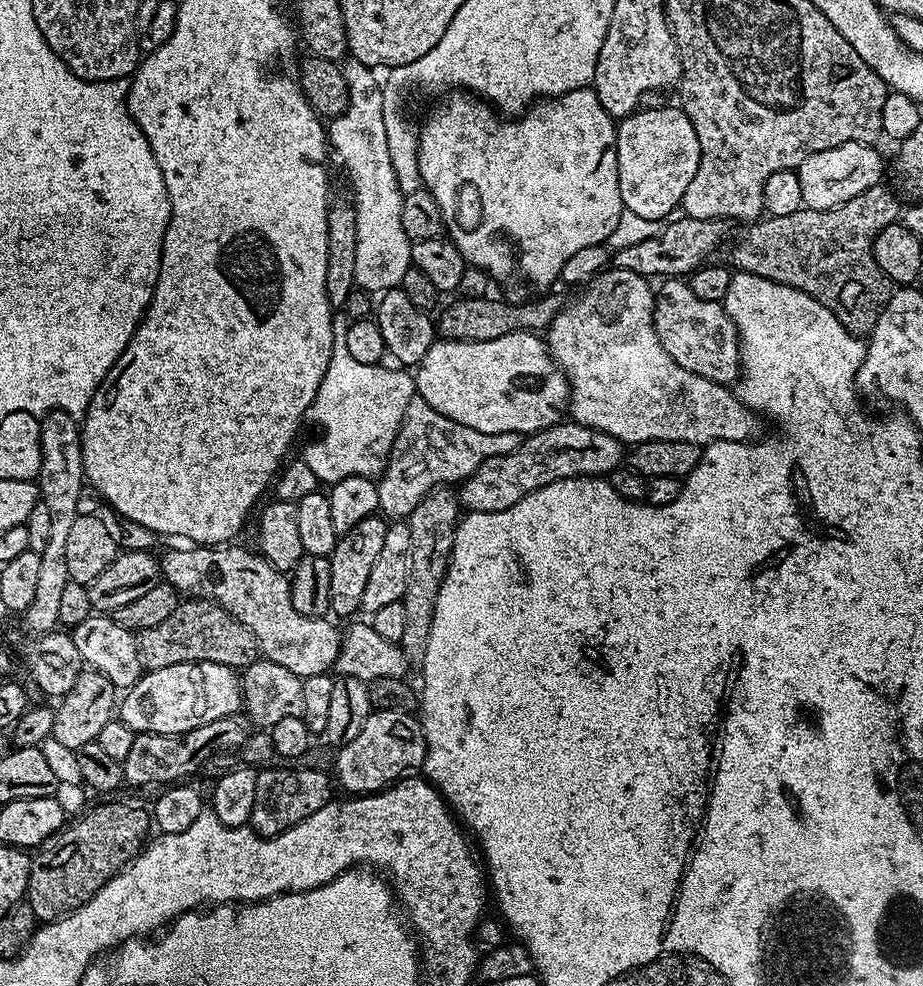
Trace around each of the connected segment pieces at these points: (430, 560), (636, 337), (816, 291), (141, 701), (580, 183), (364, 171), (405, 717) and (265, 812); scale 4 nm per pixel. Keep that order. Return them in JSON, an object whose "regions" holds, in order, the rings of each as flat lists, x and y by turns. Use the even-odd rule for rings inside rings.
{"regions":[[[443,486,426,493,406,519,410,526,410,558,403,599,406,623,399,645,409,661,423,661,426,654,430,622,434,618,434,602,438,598,438,590,448,569,448,559,452,557,454,534,461,515,462,505,457,493,451,487]],[[615,266,609,267,607,270,600,272,588,280,584,293,577,298,576,301,565,303,564,307,554,318,554,322,546,330,546,343,548,345,548,353,556,360,556,365,568,377,568,412,571,419,582,426,590,426,599,432,610,434,628,446,635,446,646,442,647,440,681,440,682,442,694,442,701,446,707,446,714,442,745,442,748,436,756,428,757,413,746,407,736,396,735,391,731,387,716,384,710,378,704,378,699,374,690,373,686,370,686,366,678,366,678,362,674,362,674,358,670,358,670,354,666,354,666,350,662,346,662,342,658,342,658,334,654,326,654,314,652,313,652,305,654,303,654,288,651,288,649,277,634,274,634,270,622,270]],[[881,182,870,186,870,190,862,190,858,198,850,198,850,202,842,202,833,208,814,210,803,207,794,214,768,216,749,223,745,227,748,229,737,238,732,248,730,264,736,272,749,272,810,294,810,298,822,302,822,306,830,310,832,316,838,318,838,322,842,322,848,332,864,338,874,330,894,291,892,280,874,258,874,242,878,234,886,230,886,226,897,223,901,216,901,197,887,183]],[[182,662,145,671,138,683,123,693,118,718,137,734,186,734,186,730,206,726,206,722,221,720,224,716,235,717,241,708,237,669,218,662]],[[591,87,570,90,555,98,541,99,533,103,527,112,515,118,501,118,483,99,464,90,453,91,441,100,444,101,425,118,424,125,419,125,416,153,421,185,427,188,430,194,434,194,434,202,438,202,438,210,442,210,447,239,452,240,454,246,458,246,471,267,488,273,495,283,497,280,500,284,528,284,532,280,533,286,540,288,536,290,551,289,548,287,561,279,560,271,564,263,578,250,603,245,610,238,625,210,622,194,618,190,617,121,604,109]],[[349,59,344,69,344,77,348,84,348,108,342,115,337,116,326,128,331,149,340,156,346,166,348,178,352,186,352,201,355,206,355,225,358,228,358,245,355,250,355,260,380,260,384,264,384,272,380,272,380,280,376,284,388,284,388,290,392,289,392,280,400,284,407,270,412,267,412,241,402,227,401,202,403,192,398,186,398,178,395,177,394,166,391,165,390,150,387,148,386,124,383,121,382,106,384,105,384,91,381,81,377,80,375,71,366,67,357,60]],[[374,710,358,738,343,745,334,756,334,780,348,794,371,794,401,779,410,768,419,769,425,758,425,734,419,719,409,712]],[[268,766,257,771,256,785,254,786,254,810,250,827,258,835,277,836,290,826,310,818,310,814,315,814,322,810,333,799,333,781,329,773,318,770,306,770,299,766],[329,780,329,781,328,781]]]}

